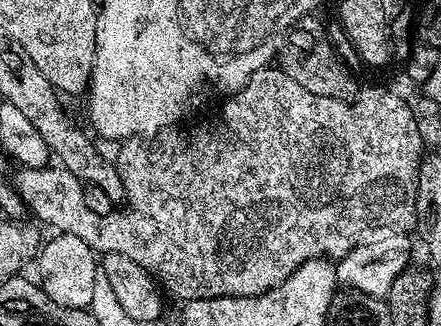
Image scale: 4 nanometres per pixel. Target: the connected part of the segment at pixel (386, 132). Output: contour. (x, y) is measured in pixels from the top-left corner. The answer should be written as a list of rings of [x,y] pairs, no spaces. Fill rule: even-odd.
[[[267,66],[256,70],[256,74],[248,78],[241,90],[227,95],[223,100],[226,101],[219,106],[218,113],[211,120],[202,120],[190,129],[182,128],[183,126],[167,128],[146,143],[138,138],[121,141],[119,148],[122,149],[116,155],[116,163],[120,182],[124,182],[126,191],[124,204],[125,207],[130,207],[127,212],[115,210],[108,214],[92,214],[92,210],[88,210],[84,203],[82,181],[61,166],[22,168],[18,180],[16,176],[16,187],[26,201],[27,209],[31,213],[35,212],[44,223],[51,224],[55,233],[74,234],[96,254],[124,254],[124,258],[132,258],[132,262],[155,277],[167,293],[170,291],[172,295],[179,296],[179,301],[182,302],[221,296],[259,296],[280,286],[280,282],[289,278],[304,262],[344,257],[363,237],[375,230],[410,230],[413,224],[419,223],[418,168],[422,165],[424,155],[422,132],[418,129],[418,120],[414,117],[413,110],[396,93],[389,92],[386,88],[363,87],[351,101],[324,98],[320,94],[312,94],[312,90],[304,90],[300,82],[292,82],[292,78],[288,78],[288,74],[284,74],[281,68]]]

